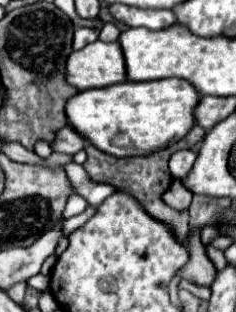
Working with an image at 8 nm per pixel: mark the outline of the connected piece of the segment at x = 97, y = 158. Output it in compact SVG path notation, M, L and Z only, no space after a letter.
M195 125L195 129L191 129L191 131L189 131L183 139L179 139L177 143L171 143L169 147L159 149L159 151L155 151L155 153L151 153L151 155L145 155L145 157L127 157L127 159L117 159L117 157L99 153L95 147L87 145L85 151L87 151L89 157L87 157L87 161L85 161L83 167L87 169L87 173L91 175L91 179L101 181L101 183L115 185L115 187L123 189L125 193L137 197L137 199L143 203L145 211L147 211L151 217L157 217L159 221L167 221L167 225L171 225L171 227L175 229L175 235L177 235L177 239L181 241L183 235L185 235L187 229L189 229L189 213L187 213L187 211L185 211L185 213L179 213L179 211L171 209L171 207L163 201L163 193L169 189L169 185L171 185L171 181L173 181L173 179L171 179L171 173L169 173L169 169L167 169L167 161L169 161L171 153L175 153L175 151L179 151L179 149L189 149L189 147L193 147L197 141L203 139L203 135L205 135L205 131Z

